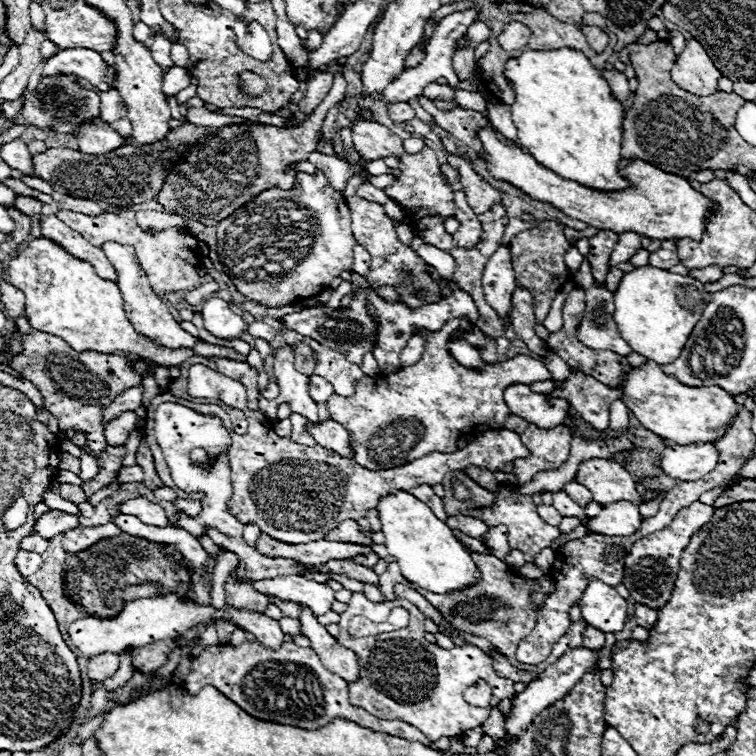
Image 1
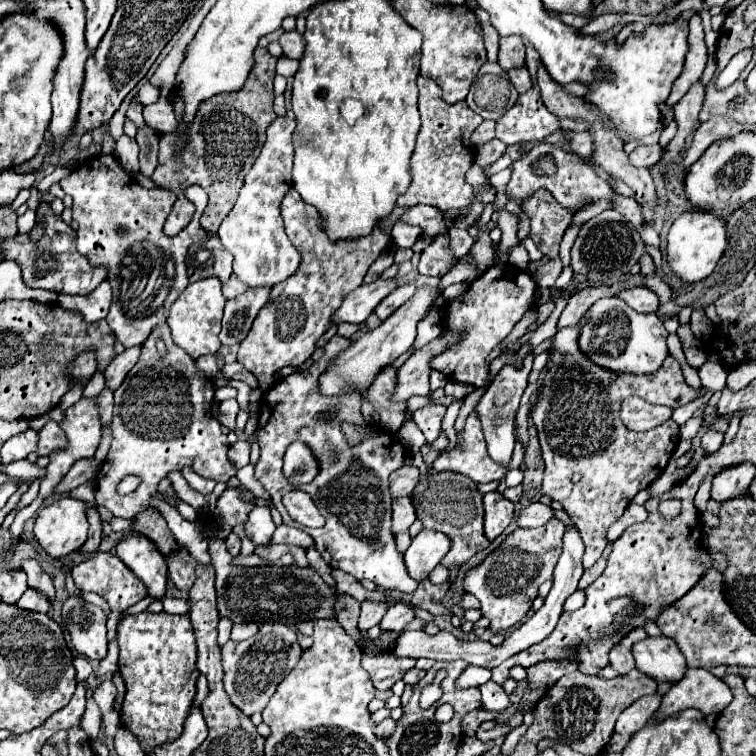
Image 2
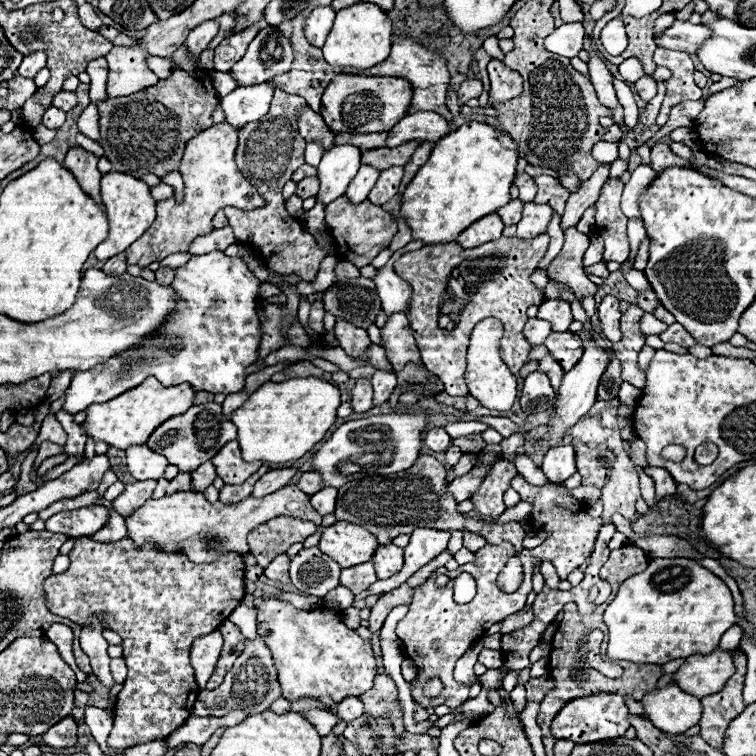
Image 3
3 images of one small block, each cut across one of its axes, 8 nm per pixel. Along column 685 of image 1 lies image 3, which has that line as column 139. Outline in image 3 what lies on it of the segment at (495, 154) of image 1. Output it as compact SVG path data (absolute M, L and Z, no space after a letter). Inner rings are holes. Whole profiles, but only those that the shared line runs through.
M108 172L102 176L102 202L108 212L110 234L94 250L94 254L98 260L108 260L124 252L132 242L136 242L148 230L148 226L152 226L156 218L156 200L150 194L150 186L140 178L134 178L130 174L120 174L120 172Z

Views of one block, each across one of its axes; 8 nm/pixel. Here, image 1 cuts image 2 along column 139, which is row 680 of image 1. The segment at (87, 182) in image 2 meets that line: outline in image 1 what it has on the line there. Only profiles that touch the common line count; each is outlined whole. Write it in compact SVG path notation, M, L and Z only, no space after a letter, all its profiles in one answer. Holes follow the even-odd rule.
M248 640L238 647L208 646L204 651L202 651L202 654L200 654L198 658L194 658L194 660L192 660L190 673L188 676L186 676L186 680L184 680L184 690L186 690L186 694L196 694L196 692L200 692L204 686L214 686L216 690L220 690L222 694L226 694L226 698L230 698L230 700L232 700L232 702L236 702L236 704L238 704L242 710L246 710L250 716L260 718L260 720L270 720L270 722L280 722L280 724L290 724L290 726L310 728L310 730L314 730L314 728L322 728L326 722L330 722L330 720L334 720L334 718L344 716L344 718L350 718L352 722L358 722L360 726L370 728L370 730L376 730L376 732L386 732L386 734L394 734L394 736L398 736L398 738L410 738L410 742L414 740L414 742L422 742L422 744L434 746L434 744L430 744L430 740L428 740L424 734L420 734L420 732L418 732L418 728L414 728L414 726L410 726L410 724L406 724L406 722L402 722L402 720L380 720L380 718L376 718L376 716L368 714L364 708L360 708L360 706L352 706L352 704L350 704L348 682L346 682L344 678L324 678L324 676L322 676L322 662L306 662L306 660L302 660L302 658L298 656L298 646L294 646L294 648L292 648L292 646L294 646L294 644L286 642L286 646L282 646L282 650L274 651L270 648L262 646L258 641Z

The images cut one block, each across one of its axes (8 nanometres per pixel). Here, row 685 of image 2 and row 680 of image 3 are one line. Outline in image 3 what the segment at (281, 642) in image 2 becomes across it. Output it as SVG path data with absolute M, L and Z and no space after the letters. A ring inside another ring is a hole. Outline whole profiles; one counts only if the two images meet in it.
M260 636L254 640L246 638L246 648L234 662L232 670L226 674L224 682L216 690L200 690L198 700L208 708L210 716L224 716L232 710L244 710L248 714L258 714L260 710L268 710L274 700L282 698L282 688L278 682L278 670L274 666L272 652L264 644Z

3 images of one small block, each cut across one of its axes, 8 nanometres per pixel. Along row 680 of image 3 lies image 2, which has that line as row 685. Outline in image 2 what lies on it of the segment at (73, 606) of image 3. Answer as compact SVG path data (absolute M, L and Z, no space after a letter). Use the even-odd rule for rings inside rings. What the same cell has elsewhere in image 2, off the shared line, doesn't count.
M140 612L126 616L118 624L118 670L126 684L120 722L150 752L154 746L172 742L180 736L186 714L196 696L196 640L188 614L172 616L166 612ZM130 632L130 634L128 634ZM138 632L138 634L136 634ZM158 632L158 634L144 634Z

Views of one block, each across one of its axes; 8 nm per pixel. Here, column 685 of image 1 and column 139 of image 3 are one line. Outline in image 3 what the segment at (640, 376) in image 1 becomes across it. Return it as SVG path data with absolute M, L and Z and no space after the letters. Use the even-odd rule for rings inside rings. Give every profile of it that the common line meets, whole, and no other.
M148 376L140 386L126 390L124 394L102 402L88 406L88 418L84 422L86 434L94 440L104 440L108 446L126 450L134 444L144 444L146 438L172 416L180 416L188 412L194 404L196 390L188 384L176 384L176 386L162 386L154 376Z

